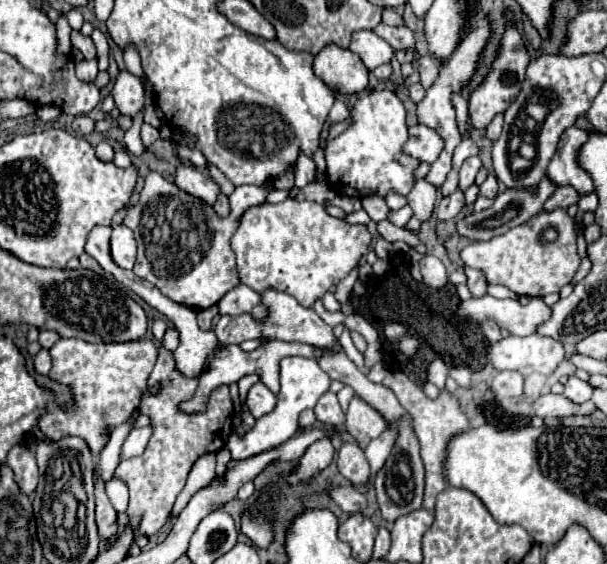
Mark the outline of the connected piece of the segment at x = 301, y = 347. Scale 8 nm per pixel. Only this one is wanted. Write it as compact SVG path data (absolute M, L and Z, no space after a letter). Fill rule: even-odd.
M265 341L261 343L255 351L251 353L245 353L239 345L225 345L225 343L219 343L207 357L205 361L205 367L199 375L199 385L197 385L197 391L191 399L187 401L181 401L179 403L179 411L187 413L187 415L193 415L193 413L203 413L207 409L207 401L209 401L209 395L217 389L217 387L223 387L223 385L231 385L231 383L237 383L241 377L245 375L259 375L261 381L277 395L279 393L279 361L283 357L289 357L289 355L301 355L301 357L307 357L307 359L319 359L325 351L333 351L333 349L327 349L327 347L315 347L315 345L305 345L305 343L287 343L287 341Z

